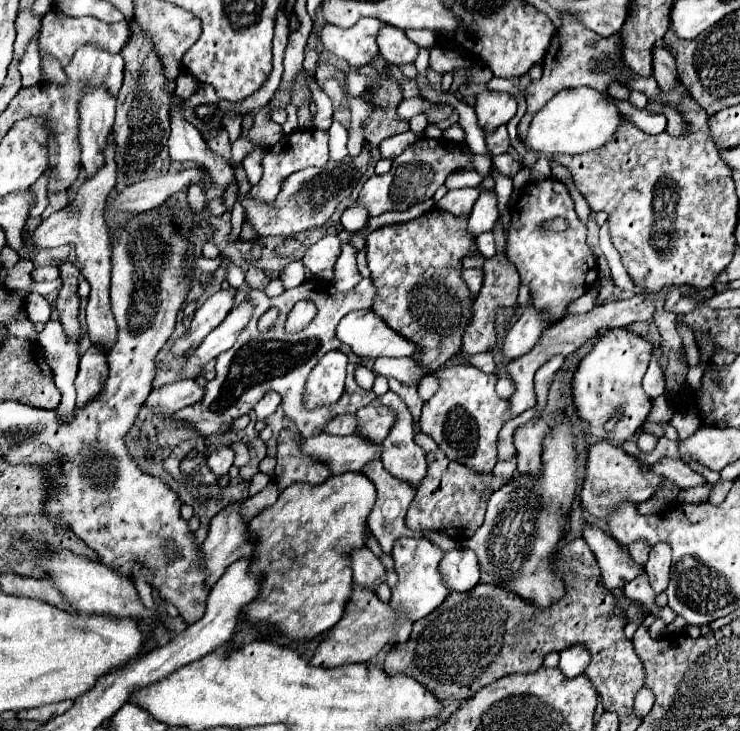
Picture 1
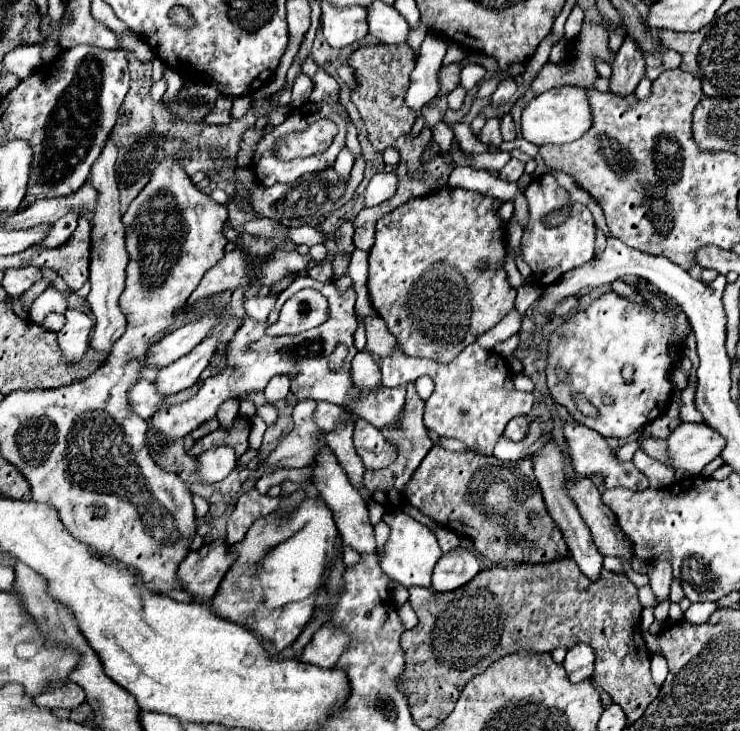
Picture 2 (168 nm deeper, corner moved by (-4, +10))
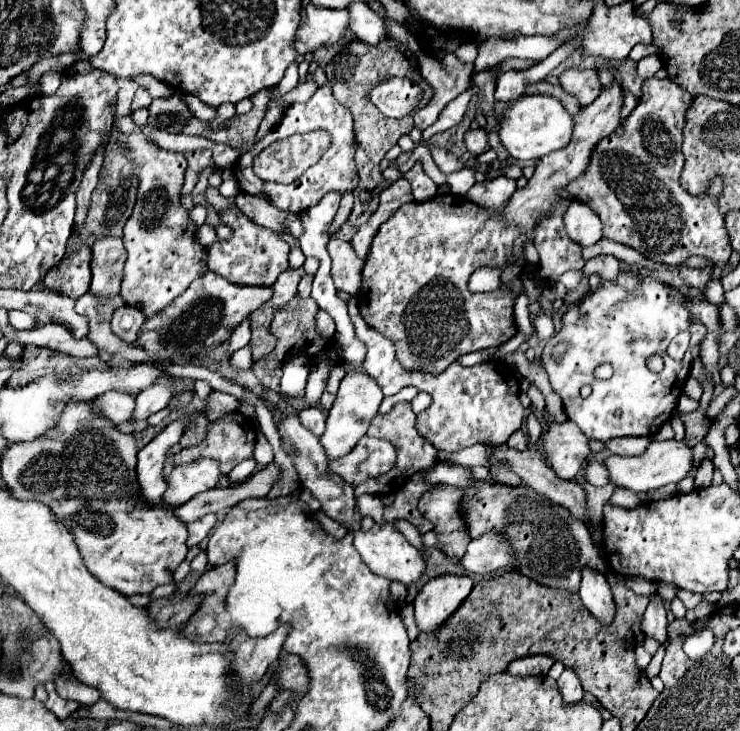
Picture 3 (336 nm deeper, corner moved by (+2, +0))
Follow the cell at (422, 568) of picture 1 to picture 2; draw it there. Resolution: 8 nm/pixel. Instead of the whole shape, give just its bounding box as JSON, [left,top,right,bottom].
[380,509,442,587]

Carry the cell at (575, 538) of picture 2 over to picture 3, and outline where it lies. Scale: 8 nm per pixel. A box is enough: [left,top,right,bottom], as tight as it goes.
[578,567,614,623]

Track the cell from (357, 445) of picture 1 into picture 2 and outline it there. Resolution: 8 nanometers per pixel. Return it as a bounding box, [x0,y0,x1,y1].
[248,399,324,481]

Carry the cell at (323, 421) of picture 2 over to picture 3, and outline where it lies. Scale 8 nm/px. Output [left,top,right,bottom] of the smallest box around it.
[298,407,324,437]

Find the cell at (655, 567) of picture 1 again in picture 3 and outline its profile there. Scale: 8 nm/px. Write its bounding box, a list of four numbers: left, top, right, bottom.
[642,595,668,643]

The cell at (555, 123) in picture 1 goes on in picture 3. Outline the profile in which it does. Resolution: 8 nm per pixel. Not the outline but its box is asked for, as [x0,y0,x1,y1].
[498,95,574,161]

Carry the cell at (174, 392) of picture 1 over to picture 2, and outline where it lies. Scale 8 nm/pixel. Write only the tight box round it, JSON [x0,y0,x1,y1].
[128,379,162,419]

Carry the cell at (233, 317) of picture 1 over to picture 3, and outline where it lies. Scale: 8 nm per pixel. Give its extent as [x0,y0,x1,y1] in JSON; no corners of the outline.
[134,381,174,419]

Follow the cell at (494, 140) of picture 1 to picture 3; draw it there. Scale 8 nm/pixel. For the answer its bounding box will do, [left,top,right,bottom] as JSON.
[464,129,488,157]

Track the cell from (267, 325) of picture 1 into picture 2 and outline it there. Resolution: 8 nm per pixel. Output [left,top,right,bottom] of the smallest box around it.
[244,295,276,323]

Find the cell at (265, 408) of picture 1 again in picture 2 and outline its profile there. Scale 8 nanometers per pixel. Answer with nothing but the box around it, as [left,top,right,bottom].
[264,375,290,403]

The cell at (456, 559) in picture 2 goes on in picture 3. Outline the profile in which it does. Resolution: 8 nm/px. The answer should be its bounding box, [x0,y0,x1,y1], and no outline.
[414,573,474,631]

